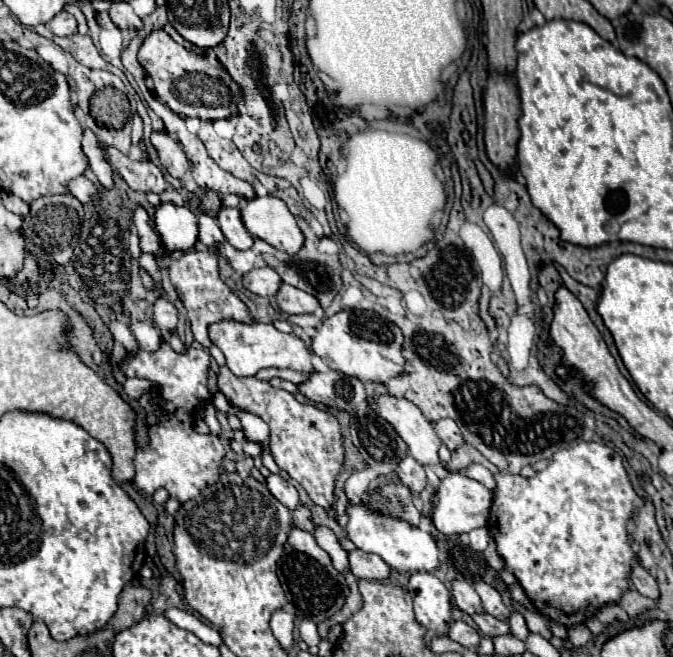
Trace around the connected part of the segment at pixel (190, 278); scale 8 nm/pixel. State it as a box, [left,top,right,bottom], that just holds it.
[156,244,254,344]

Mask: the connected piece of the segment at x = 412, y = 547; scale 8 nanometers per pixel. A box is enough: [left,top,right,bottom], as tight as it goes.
[346,504,440,572]

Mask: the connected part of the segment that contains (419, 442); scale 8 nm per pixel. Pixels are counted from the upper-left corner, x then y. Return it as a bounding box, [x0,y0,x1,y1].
[376,394,442,466]

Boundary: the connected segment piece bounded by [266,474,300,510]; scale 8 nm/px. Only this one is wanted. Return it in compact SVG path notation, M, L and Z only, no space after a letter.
M270 474L266 480L268 480L268 490L272 492L272 496L274 496L276 500L280 500L286 508L294 510L294 508L300 506L298 490L296 490L288 480L284 480L284 478L278 476L278 474Z

